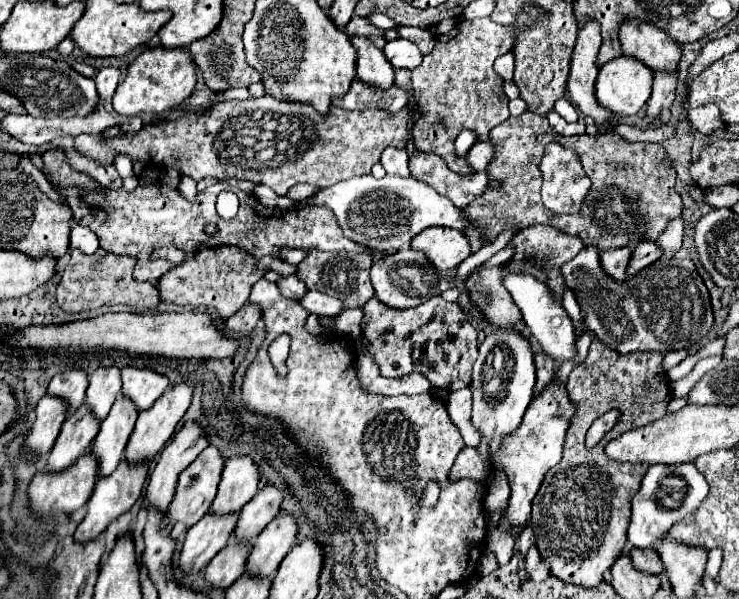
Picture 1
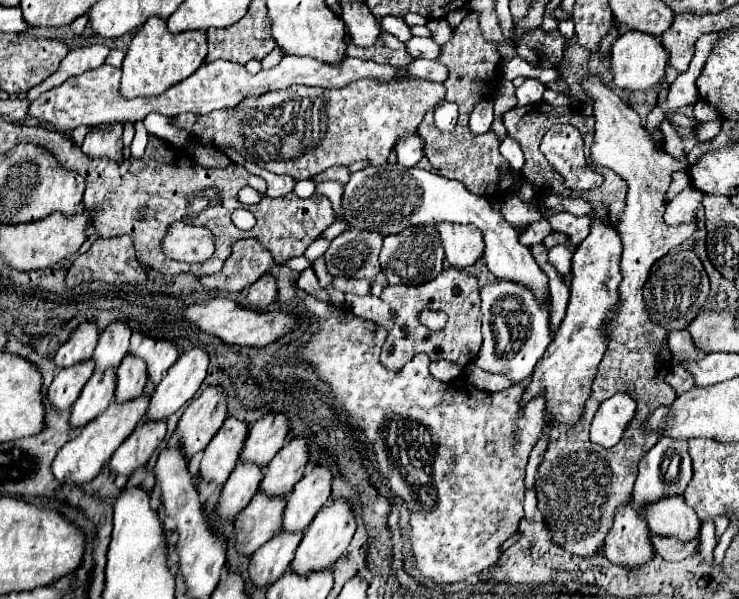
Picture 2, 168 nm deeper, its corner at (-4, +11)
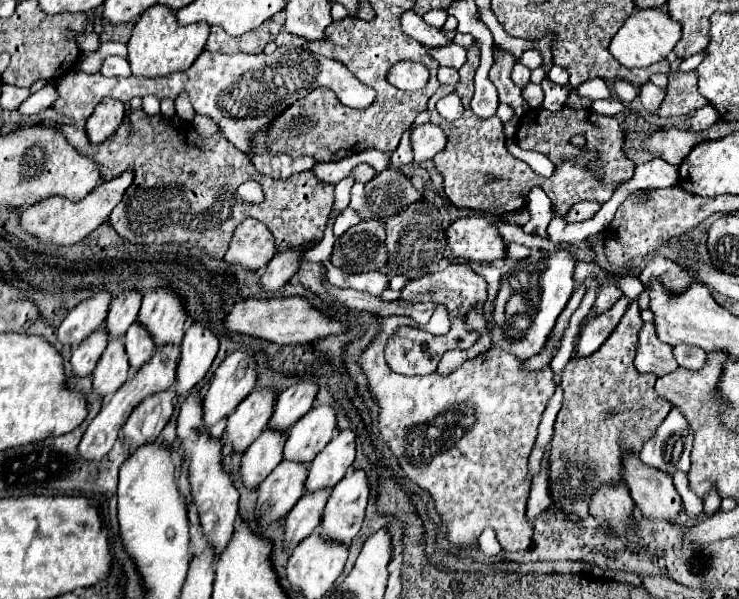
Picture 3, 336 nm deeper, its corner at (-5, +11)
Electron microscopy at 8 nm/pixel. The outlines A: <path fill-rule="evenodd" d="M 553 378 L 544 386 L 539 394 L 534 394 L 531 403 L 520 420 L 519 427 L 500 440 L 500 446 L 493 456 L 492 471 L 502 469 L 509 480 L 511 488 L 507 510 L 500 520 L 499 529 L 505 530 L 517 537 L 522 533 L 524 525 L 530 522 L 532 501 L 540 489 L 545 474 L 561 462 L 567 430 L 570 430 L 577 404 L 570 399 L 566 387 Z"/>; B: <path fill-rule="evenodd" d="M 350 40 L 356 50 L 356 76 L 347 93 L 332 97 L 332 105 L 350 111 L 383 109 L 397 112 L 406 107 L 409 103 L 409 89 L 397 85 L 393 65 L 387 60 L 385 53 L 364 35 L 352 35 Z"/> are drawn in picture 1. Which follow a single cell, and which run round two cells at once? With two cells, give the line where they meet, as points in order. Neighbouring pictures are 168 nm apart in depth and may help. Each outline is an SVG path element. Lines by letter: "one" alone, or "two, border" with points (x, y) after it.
A: one
B: two, border (356, 77), (384, 89), (395, 83)

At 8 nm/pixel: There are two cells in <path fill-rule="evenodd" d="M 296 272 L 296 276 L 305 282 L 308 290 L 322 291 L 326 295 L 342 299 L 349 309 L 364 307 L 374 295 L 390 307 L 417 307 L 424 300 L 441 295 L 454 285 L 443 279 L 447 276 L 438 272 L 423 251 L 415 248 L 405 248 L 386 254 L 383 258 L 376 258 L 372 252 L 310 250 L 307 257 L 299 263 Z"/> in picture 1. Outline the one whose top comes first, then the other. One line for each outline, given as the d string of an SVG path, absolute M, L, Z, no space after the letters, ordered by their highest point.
M405 248L396 253L386 254L383 258L374 258L370 270L370 280L375 290L377 298L383 303L394 308L412 308L423 303L424 300L431 299L431 296L441 295L441 293L452 289L454 283L449 283L443 273L431 264L427 255L423 251L415 248Z
M310 250L307 257L299 263L296 276L305 282L308 290L322 291L326 295L342 299L346 303L346 308L349 309L362 308L375 295L370 280L370 270L374 258L375 255L372 252Z

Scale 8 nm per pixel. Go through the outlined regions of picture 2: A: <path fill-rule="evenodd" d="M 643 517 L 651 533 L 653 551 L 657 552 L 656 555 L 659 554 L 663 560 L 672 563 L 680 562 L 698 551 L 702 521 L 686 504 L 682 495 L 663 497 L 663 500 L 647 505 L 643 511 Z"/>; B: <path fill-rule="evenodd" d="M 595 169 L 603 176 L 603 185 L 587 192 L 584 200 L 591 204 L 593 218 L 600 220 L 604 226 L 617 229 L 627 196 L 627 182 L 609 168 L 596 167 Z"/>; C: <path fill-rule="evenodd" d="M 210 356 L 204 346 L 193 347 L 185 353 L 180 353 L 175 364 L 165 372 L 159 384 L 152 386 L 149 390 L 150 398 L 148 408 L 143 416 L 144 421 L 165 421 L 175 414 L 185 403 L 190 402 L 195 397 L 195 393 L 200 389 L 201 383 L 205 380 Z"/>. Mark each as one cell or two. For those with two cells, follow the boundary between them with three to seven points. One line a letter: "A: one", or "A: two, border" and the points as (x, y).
A: two, border (651, 535), (677, 537), (686, 542), (694, 537), (698, 537)
B: one
C: one

